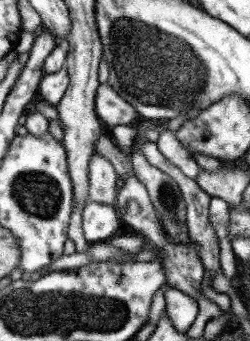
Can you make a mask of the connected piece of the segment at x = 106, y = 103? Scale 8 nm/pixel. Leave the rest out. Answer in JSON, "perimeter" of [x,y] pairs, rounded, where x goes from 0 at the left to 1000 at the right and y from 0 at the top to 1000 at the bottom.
{"perimeter":[[[408,243],[384,261],[376,323],[420,381],[464,367],[540,367],[560,343],[504,293],[476,284],[428,243]]]}

